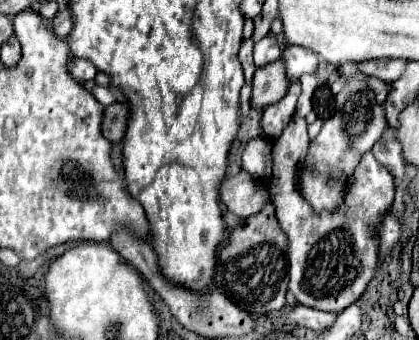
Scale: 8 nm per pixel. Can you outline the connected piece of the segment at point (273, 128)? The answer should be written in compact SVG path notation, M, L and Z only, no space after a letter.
M291 81L287 95L285 95L281 101L277 101L277 103L273 103L273 105L269 105L269 107L263 109L261 131L263 131L265 137L277 139L277 137L283 133L283 129L285 129L285 127L289 125L289 121L293 119L295 103L297 103L299 93L301 93L299 81Z

